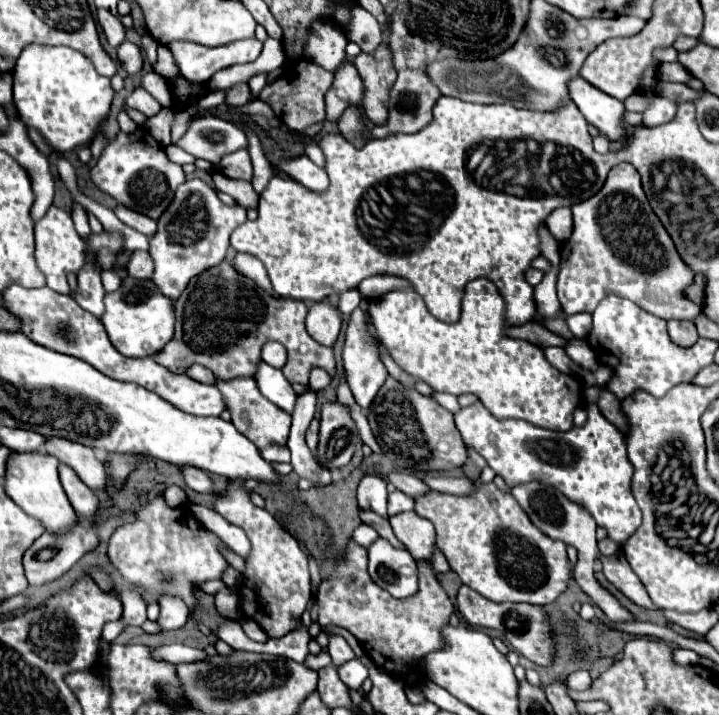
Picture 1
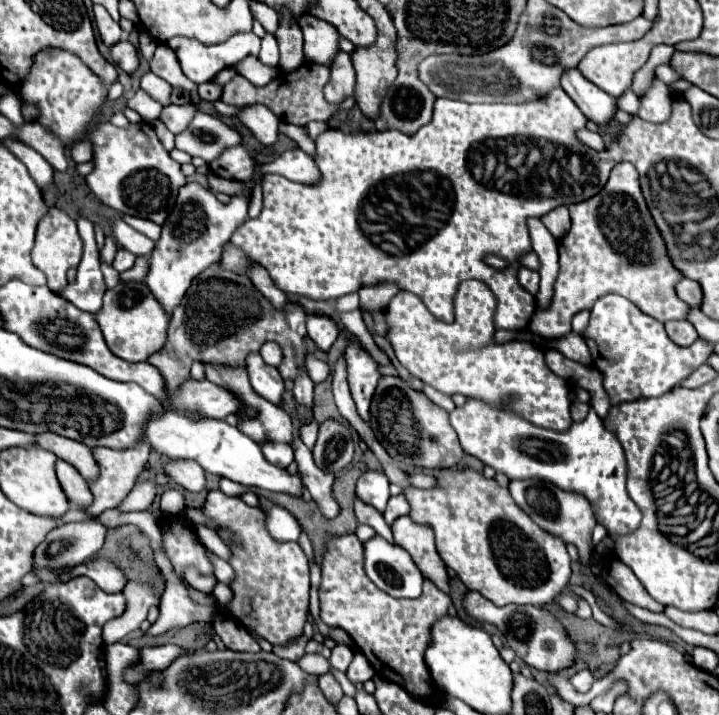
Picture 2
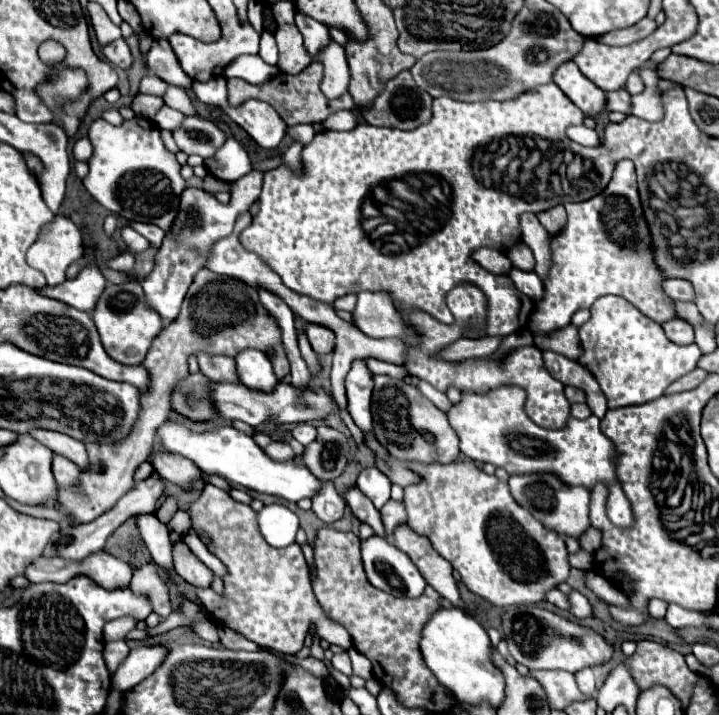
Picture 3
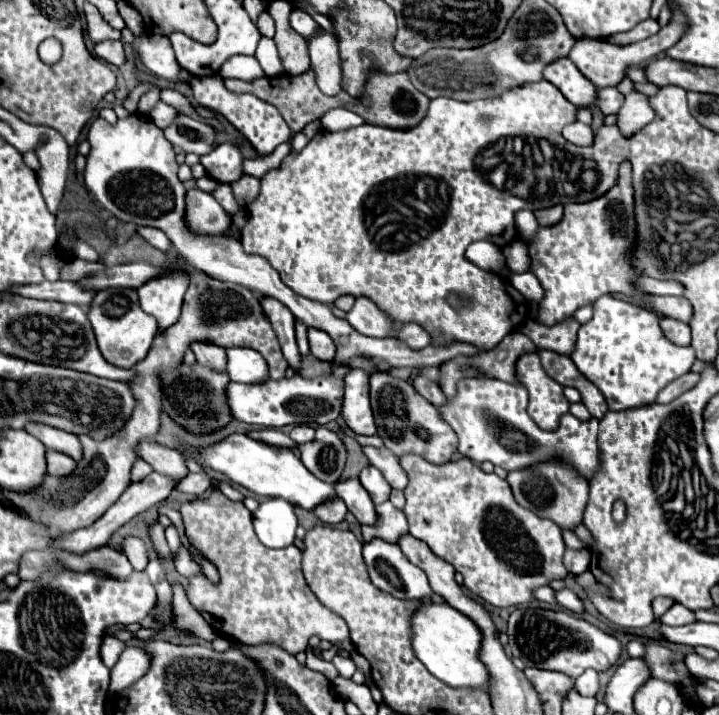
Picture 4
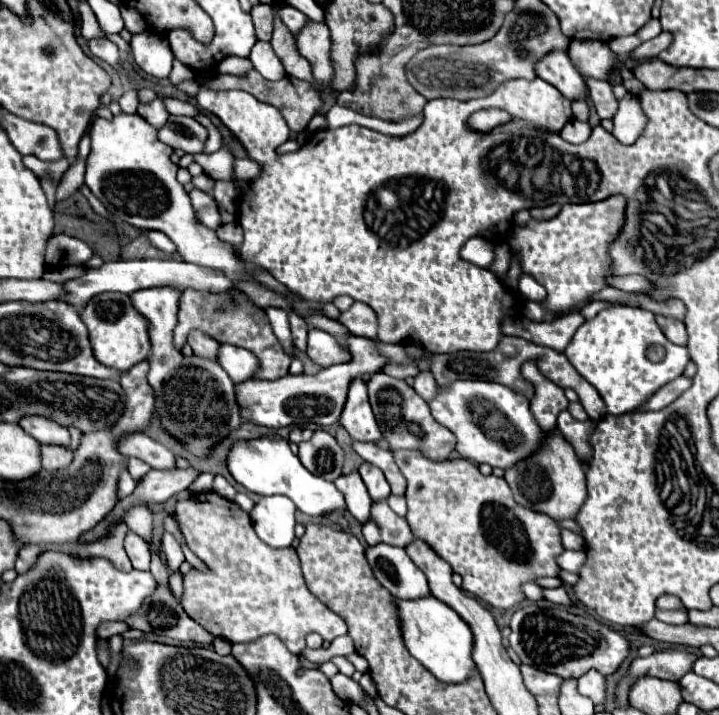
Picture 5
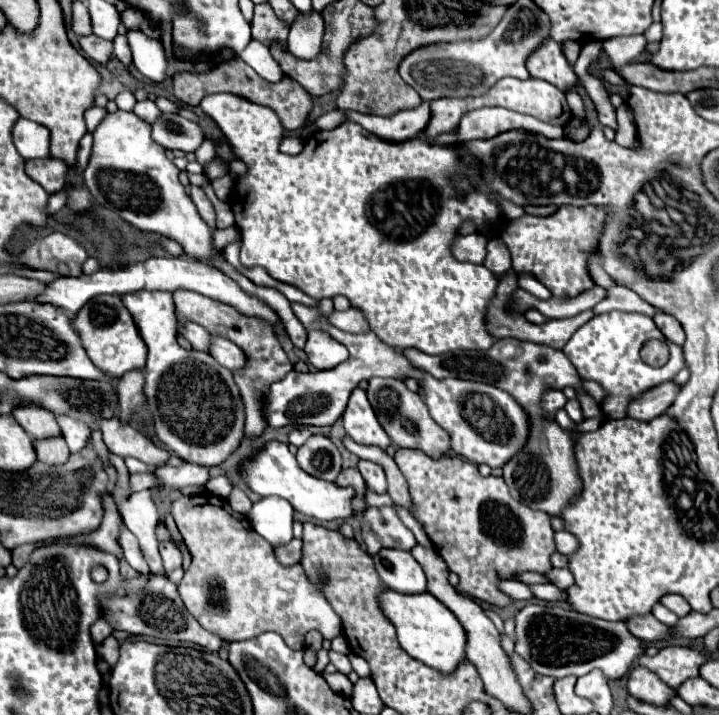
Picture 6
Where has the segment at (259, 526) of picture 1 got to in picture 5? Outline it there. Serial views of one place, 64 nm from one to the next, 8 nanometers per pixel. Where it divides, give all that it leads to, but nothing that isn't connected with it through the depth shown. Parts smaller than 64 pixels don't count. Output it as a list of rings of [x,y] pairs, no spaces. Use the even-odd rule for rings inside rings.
[[[216,492],[196,494],[188,500],[176,504],[176,516],[182,526],[188,548],[208,566],[210,572],[190,570],[184,576],[184,596],[182,606],[186,614],[200,626],[210,630],[210,634],[226,638],[230,642],[254,642],[266,634],[276,634],[290,652],[300,654],[306,648],[306,634],[318,632],[324,640],[332,642],[338,636],[348,634],[346,622],[334,614],[326,604],[322,604],[308,588],[302,578],[300,560],[296,548],[270,548],[266,546],[250,526],[250,516],[238,504],[222,498]]]

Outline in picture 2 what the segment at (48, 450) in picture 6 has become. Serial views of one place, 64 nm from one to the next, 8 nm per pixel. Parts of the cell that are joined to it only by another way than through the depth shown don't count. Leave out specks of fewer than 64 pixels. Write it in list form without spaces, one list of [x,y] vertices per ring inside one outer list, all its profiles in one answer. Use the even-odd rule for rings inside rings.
[[[58,460],[56,476],[58,476],[58,482],[60,482],[64,494],[68,496],[68,500],[74,502],[78,508],[86,510],[90,506],[90,502],[94,500],[94,496],[88,488],[88,482],[78,474],[78,470],[74,466],[66,464],[64,460]]]

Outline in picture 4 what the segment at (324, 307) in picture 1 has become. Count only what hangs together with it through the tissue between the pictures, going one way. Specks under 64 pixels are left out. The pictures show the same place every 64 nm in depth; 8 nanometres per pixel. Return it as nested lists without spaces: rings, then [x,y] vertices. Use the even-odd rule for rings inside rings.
[[[308,328],[308,340],[310,340],[310,352],[312,352],[312,356],[316,356],[320,360],[328,360],[328,362],[334,360],[336,348],[334,348],[332,338],[324,330]]]

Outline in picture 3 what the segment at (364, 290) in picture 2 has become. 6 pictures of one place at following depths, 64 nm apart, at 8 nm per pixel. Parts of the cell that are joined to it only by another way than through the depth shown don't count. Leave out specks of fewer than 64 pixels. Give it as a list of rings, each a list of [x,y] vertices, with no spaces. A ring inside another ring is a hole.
[[[360,292],[358,304],[354,308],[356,326],[370,338],[410,338],[412,330],[394,312],[394,302],[390,294],[380,292]]]

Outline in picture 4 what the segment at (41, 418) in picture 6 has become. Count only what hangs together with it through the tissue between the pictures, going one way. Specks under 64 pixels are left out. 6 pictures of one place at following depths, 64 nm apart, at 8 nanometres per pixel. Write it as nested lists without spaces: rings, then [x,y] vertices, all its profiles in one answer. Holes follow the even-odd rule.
[[[30,422],[26,426],[26,432],[30,432],[34,438],[38,438],[50,450],[58,450],[74,460],[82,458],[82,444],[80,444],[78,436],[74,436],[74,434],[68,434],[64,430],[58,430],[58,428],[46,426],[46,424],[36,424],[36,422]]]

